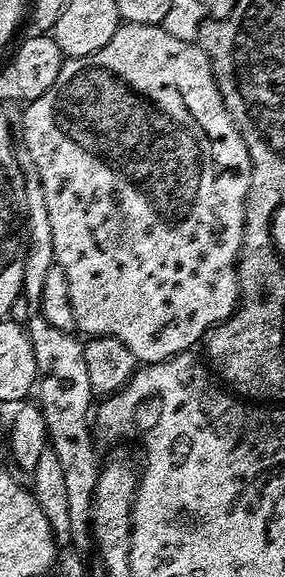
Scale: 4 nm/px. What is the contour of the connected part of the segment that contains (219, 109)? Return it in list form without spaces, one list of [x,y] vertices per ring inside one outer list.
[[[122,23],[118,25],[115,35],[102,49],[95,51],[91,55],[82,57],[71,57],[62,60],[61,70],[55,83],[39,95],[39,99],[28,102],[24,106],[25,115],[21,119],[22,133],[25,139],[25,147],[29,151],[32,168],[36,169],[39,179],[41,180],[41,190],[45,196],[45,206],[47,207],[47,219],[51,219],[51,243],[53,244],[53,259],[56,268],[67,275],[67,291],[71,295],[71,307],[75,311],[75,323],[80,332],[89,334],[90,338],[95,337],[114,337],[123,342],[134,355],[138,362],[152,363],[154,361],[166,361],[177,353],[184,353],[194,348],[193,344],[200,342],[206,331],[213,325],[220,325],[233,314],[234,309],[239,304],[239,290],[237,288],[237,259],[241,256],[241,240],[245,230],[245,197],[249,194],[249,183],[253,180],[253,162],[249,158],[249,146],[245,144],[244,137],[241,136],[241,130],[237,128],[231,115],[227,111],[225,101],[221,98],[221,92],[217,86],[217,78],[213,76],[213,64],[209,61],[204,49],[200,44],[183,39],[175,39],[175,35],[167,35],[164,24],[144,25],[143,23]]]

